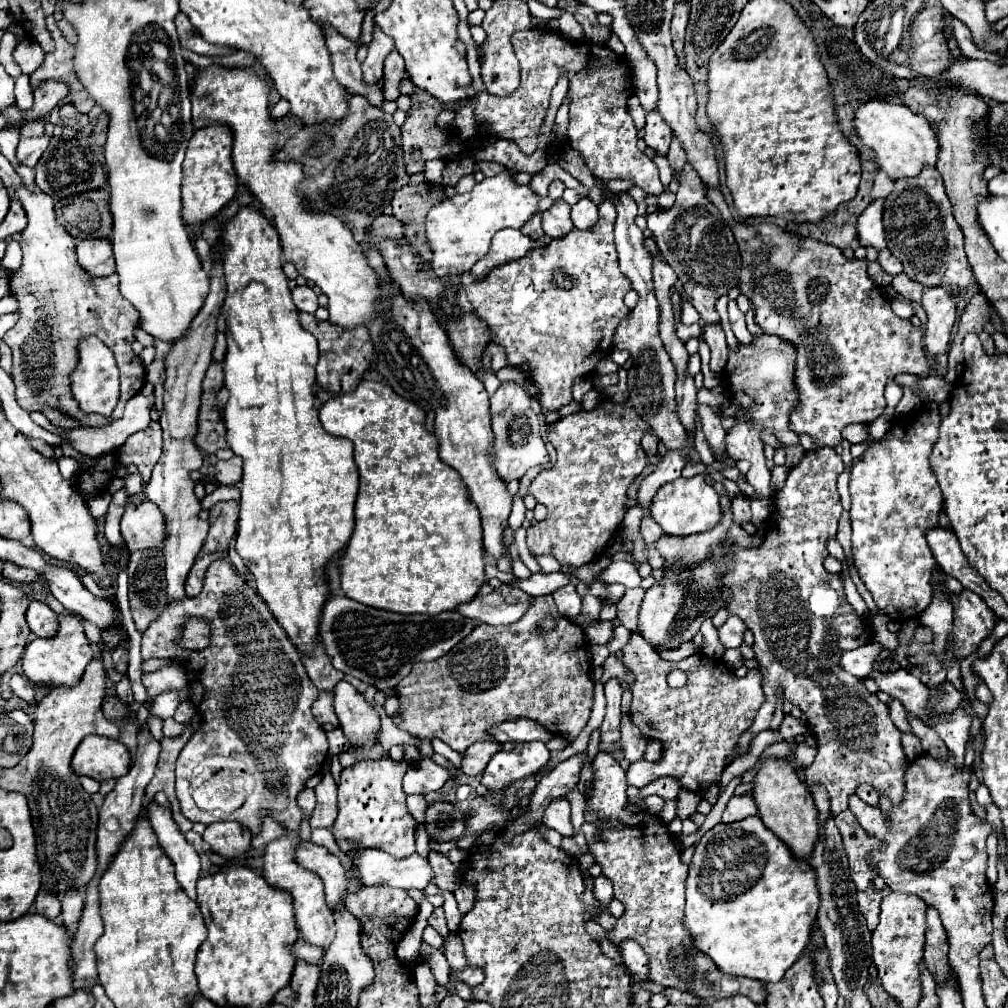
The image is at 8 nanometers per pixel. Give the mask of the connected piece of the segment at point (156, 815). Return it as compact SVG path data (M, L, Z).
M153 801L147 805L147 815L149 821L153 825L153 831L157 833L159 845L165 849L165 853L169 855L169 859L175 863L175 873L177 873L177 881L183 887L183 891L195 899L197 891L197 879L201 875L201 863L199 863L199 855L195 853L195 849L185 841L183 833L177 829L171 811L169 809L161 809L159 805L155 805Z

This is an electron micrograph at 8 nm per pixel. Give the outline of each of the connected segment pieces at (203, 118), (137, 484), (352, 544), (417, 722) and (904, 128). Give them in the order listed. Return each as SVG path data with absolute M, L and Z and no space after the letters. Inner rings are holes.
M209 65L197 69L195 83L191 85L191 103L193 103L193 127L203 129L213 123L227 125L233 135L233 167L237 173L239 183L251 191L251 195L259 201L259 205L273 215L275 229L281 237L281 249L283 249L283 259L293 263L297 273L303 275L305 279L313 281L321 293L329 297L329 321L343 325L343 327L353 327L353 325L363 325L367 319L373 317L373 311L377 309L377 299L379 299L379 277L377 273L369 267L363 251L359 249L357 241L353 239L351 231L331 213L321 213L313 211L309 203L303 199L303 193L299 191L299 185L303 181L303 169L301 163L289 159L289 161L277 161L275 159L275 147L279 141L279 133L275 129L277 121L271 117L269 109L269 83L259 77L251 67L223 67L223 65Z
M215 263L211 271L211 291L197 313L197 319L191 321L191 327L187 329L185 337L177 339L165 359L165 407L161 413L161 427L163 427L163 455L159 463L153 469L151 481L144 485L138 472L128 475L125 479L113 477L105 491L110 494L125 488L128 495L132 496L139 491L145 493L149 501L153 501L161 513L165 515L167 523L167 539L165 539L165 577L167 577L167 599L169 605L173 601L181 601L185 597L185 579L195 563L195 557L207 537L209 523L199 519L199 499L193 493L193 481L189 479L189 473L199 469L203 463L203 457L193 443L193 435L197 433L197 411L199 411L199 399L201 399L201 381L207 371L207 365L211 361L211 351L215 343L215 319L219 315L219 309L225 299L225 279L221 265Z
M361 379L359 385L349 391L349 393L341 393L337 397L331 397L327 403L321 405L319 409L319 421L323 425L323 429L329 435L335 437L345 437L353 443L355 449L355 463L359 469L359 495L357 495L357 503L355 503L355 531L351 535L351 541L347 543L347 549L343 553L343 557L339 559L339 571L341 571L341 589L343 593L353 599L359 601L367 607L375 607L375 609L385 609L385 611L395 611L395 613L427 613L427 615L437 615L441 611L451 611L455 609L459 603L467 603L475 597L477 589L485 583L485 573L483 573L483 537L481 537L481 521L479 521L479 513L477 509L473 509L473 501L469 501L469 489L465 489L459 473L445 465L439 459L439 449L437 449L437 437L433 433L429 433L423 423L425 423L425 413L413 403L407 401L403 397L399 397L389 385L377 383L377 381L367 381Z
M553 595L531 597L527 613L517 623L505 625L505 631L485 623L475 627L469 637L457 643L447 655L427 663L413 663L411 673L397 685L397 689L391 689L391 693L399 699L399 711L391 717L391 721L401 731L407 731L423 741L439 737L459 753L463 753L463 749L467 749L471 743L493 741L489 737L489 729L493 725L519 717L533 719L549 729L549 733L573 743L585 729L593 705L593 681L589 681L585 633L577 623L559 615ZM545 617L555 619L553 629L541 629L541 621Z
M883 99L861 103L855 109L853 125L855 125L857 137L869 149L875 151L879 169L883 169L891 179L915 177L921 171L923 163L927 165L937 163L937 139L935 139L933 129L929 127L925 117L915 115L905 105L897 105L897 103L883 101Z

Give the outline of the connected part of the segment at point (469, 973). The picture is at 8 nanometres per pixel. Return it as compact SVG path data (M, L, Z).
M465 967L465 969L459 973L459 979L463 979L463 981L471 987L471 985L477 985L477 983L483 981L483 971L481 971L481 969Z

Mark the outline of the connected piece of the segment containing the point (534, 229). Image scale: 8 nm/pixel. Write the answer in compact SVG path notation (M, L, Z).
M531 217L531 219L521 227L521 231L523 231L525 235L529 235L531 239L539 239L539 237L543 235L543 229L541 229L541 217Z

